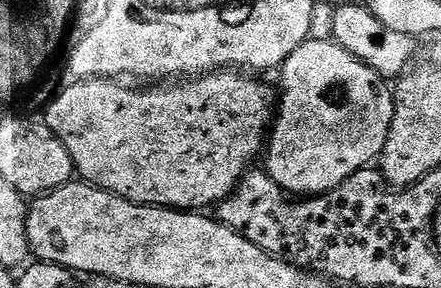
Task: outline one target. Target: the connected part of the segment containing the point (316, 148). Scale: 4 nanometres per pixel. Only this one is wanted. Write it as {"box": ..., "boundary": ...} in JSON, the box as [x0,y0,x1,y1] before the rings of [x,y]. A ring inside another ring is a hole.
{"box":[264,37,394,197],"boundary":[[[311,37],[302,43],[296,53],[286,58],[280,74],[282,95],[280,91],[276,99],[276,114],[264,147],[264,170],[283,191],[294,197],[323,195],[348,181],[352,173],[371,166],[381,156],[384,141],[388,141],[394,112],[394,92],[391,84],[381,75],[352,57],[352,53],[344,53],[340,45],[326,37]]]}

